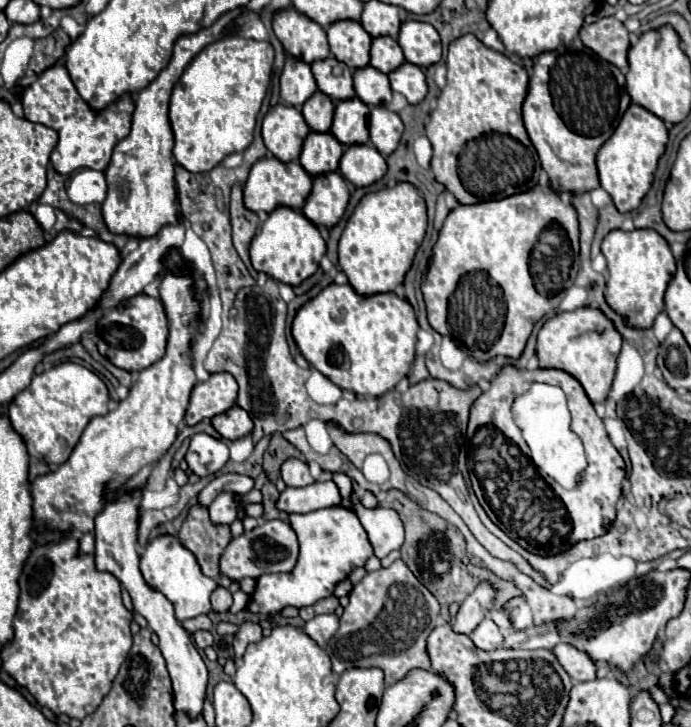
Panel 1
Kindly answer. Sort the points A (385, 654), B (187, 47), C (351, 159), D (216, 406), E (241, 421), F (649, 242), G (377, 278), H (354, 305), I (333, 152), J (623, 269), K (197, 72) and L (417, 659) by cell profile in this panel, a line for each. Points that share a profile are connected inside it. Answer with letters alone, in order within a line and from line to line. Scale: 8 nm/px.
A L
B
C
D
E
F J
G
H
I
K

